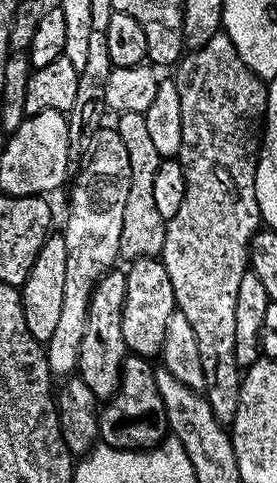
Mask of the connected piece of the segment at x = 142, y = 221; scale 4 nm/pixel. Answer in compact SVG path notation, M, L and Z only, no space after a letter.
M122 113L116 118L115 128L119 139L127 147L127 160L131 162L131 183L127 191L127 203L123 207L123 232L119 234L120 260L132 263L144 257L160 258L165 238L163 215L155 208L155 174L159 172L162 157L155 151L153 140L147 131L144 113Z

